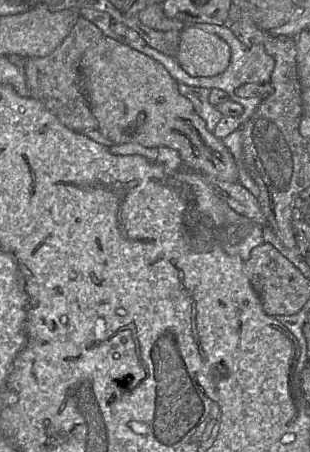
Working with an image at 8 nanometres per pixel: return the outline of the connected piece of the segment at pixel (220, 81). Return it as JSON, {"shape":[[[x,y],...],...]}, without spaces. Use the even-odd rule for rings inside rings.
{"shape":[[[228,19],[224,25],[198,23],[187,26],[194,26],[202,31],[214,34],[223,39],[229,45],[231,52],[230,63],[227,69],[223,73],[213,77],[191,77],[181,68],[176,58],[167,56],[151,48],[141,37],[137,40],[128,40],[125,37],[123,42],[128,46],[130,46],[131,48],[159,62],[177,83],[183,83],[185,85],[192,87],[200,87],[206,89],[220,89],[222,91],[225,91],[229,95],[231,101],[239,103],[243,107],[243,113],[238,118],[240,125],[244,124],[251,117],[251,115],[254,113],[257,107],[260,105],[262,99],[242,98],[235,94],[235,90],[238,87],[248,83],[269,82],[275,66],[274,58],[266,53],[264,45],[262,44],[252,45],[250,47],[244,45],[231,31],[230,22],[228,22]]]}

